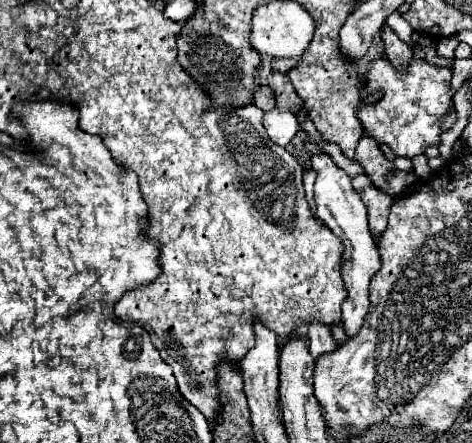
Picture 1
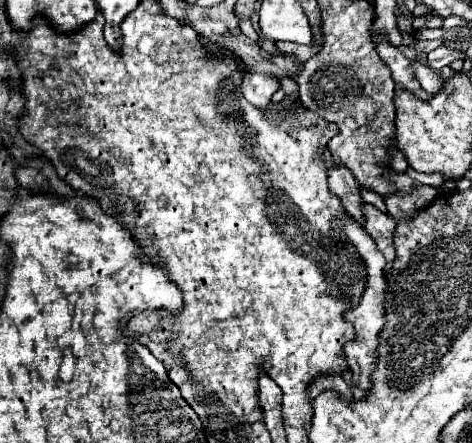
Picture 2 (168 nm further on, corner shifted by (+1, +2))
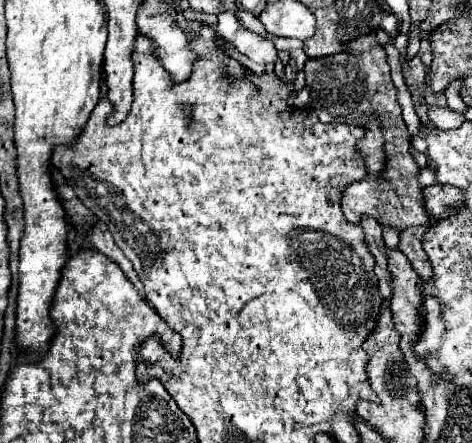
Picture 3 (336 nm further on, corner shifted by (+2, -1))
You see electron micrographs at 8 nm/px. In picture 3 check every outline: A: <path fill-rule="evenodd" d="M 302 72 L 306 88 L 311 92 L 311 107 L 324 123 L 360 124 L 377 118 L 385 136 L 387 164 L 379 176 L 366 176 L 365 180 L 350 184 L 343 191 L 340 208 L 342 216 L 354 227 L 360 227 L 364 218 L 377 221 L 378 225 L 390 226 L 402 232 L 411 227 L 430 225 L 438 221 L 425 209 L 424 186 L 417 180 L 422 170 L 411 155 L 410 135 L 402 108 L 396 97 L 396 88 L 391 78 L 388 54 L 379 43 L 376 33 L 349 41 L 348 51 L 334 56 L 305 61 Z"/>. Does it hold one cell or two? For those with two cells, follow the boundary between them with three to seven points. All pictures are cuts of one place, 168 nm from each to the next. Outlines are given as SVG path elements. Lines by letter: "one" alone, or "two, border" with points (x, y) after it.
A: one

